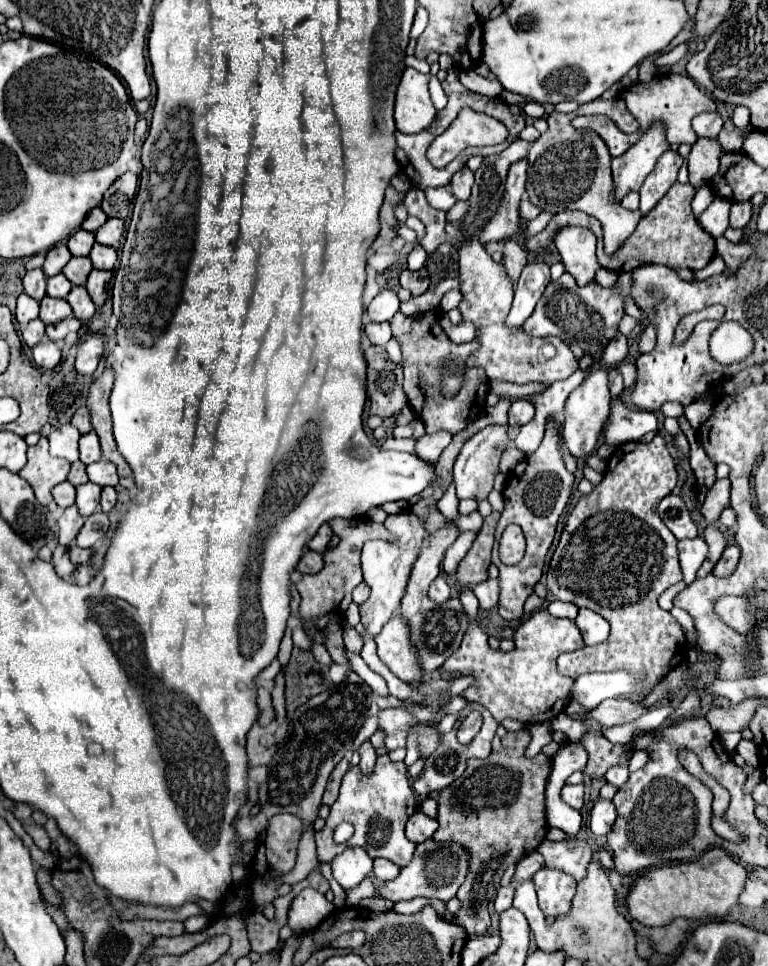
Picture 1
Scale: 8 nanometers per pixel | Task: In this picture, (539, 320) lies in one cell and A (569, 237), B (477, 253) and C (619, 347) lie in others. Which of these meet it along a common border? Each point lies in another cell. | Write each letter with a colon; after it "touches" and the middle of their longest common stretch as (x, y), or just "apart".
A: touches (576, 279)
B: touches (557, 337)
C: touches (607, 344)

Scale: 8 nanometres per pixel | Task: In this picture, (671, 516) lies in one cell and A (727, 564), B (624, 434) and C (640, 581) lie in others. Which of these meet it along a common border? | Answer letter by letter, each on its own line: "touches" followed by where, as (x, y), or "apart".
A: apart
B: apart
C: touches (663, 520)

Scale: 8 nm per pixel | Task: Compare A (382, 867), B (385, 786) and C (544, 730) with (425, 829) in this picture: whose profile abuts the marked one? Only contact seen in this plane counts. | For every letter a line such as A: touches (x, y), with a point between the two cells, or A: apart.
A: apart
B: touches (405, 826)
C: apart

